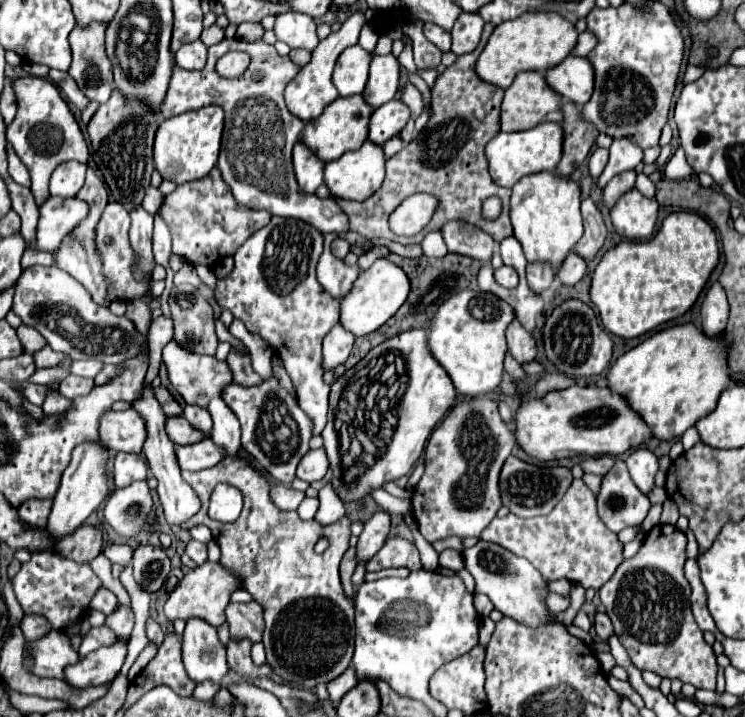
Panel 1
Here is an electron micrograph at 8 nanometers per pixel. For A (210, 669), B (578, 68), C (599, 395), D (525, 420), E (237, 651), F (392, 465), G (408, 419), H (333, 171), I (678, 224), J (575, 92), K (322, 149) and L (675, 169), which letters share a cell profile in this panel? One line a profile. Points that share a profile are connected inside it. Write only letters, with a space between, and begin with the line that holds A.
A
B J
C D
E
F G
H
I
K
L

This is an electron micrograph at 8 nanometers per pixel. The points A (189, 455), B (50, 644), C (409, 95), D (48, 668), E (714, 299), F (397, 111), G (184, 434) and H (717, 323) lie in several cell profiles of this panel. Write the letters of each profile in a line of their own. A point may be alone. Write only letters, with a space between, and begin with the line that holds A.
A
B D
C
E H
F
G

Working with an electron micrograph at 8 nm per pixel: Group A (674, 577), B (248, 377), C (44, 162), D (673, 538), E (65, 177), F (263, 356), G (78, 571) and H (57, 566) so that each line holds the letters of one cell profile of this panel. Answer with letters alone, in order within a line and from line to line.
A D
B
C
E
F
G H

